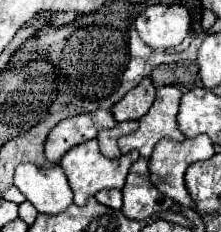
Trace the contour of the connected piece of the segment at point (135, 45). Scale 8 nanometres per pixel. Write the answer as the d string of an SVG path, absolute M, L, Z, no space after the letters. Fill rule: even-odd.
M130 27L130 55L134 55L134 57L150 57L150 53L152 53L152 49L146 43L142 43L136 29Z

